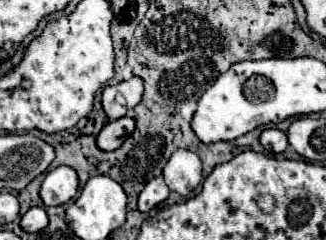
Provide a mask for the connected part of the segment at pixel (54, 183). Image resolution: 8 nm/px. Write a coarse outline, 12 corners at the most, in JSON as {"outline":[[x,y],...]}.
{"outline":[[72,167],[48,171],[40,197],[64,205],[78,191]]}

